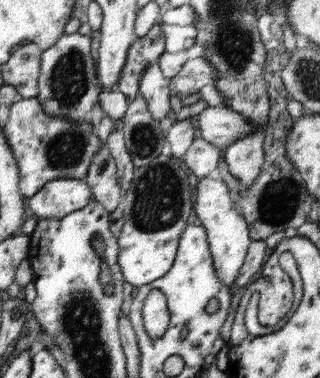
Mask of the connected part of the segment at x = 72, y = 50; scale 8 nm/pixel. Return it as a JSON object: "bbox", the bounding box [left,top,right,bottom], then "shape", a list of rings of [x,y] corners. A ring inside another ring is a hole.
{"bbox":[37,32,103,122],"shape":[[[78,32],[64,34],[52,47],[42,52],[37,100],[46,114],[81,122],[88,118],[92,107],[98,102],[98,93],[103,87],[98,84],[96,59],[92,57],[90,43],[91,36],[80,35]]]}

